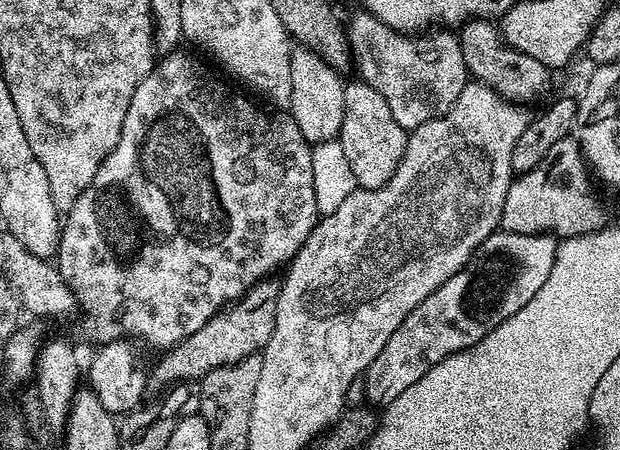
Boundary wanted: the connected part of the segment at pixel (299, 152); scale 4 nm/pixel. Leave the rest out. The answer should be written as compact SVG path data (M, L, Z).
M178 49L162 58L160 62L154 66L147 77L143 77L143 81L139 81L139 85L135 89L135 93L131 97L131 105L127 105L127 117L123 117L123 129L119 141L115 145L115 149L111 149L111 153L107 153L107 157L99 165L99 173L95 173L95 177L91 181L91 185L81 194L75 201L75 205L63 219L61 228L61 240L57 246L57 254L55 256L55 266L58 273L63 277L63 281L71 289L71 293L77 298L77 306L80 314L85 314L89 318L89 331L98 340L98 344L116 343L118 341L138 341L142 339L145 343L150 343L153 347L161 347L160 349L168 349L174 347L179 341L183 341L187 337L191 337L191 333L195 333L195 329L203 329L203 325L207 325L207 321L211 321L211 317L215 317L221 311L225 310L230 303L236 303L249 288L254 287L262 279L268 279L274 274L276 267L284 268L293 262L293 259L299 253L299 249L307 241L307 237L313 232L313 226L317 224L318 214L315 205L315 185L311 177L311 145L303 137L303 133L299 129L299 125L295 122L292 114L277 113L281 115L272 115L269 111L260 111L251 100L245 95L236 95L223 80L217 75L212 75L203 64L197 59L192 59L189 55L184 55L184 50Z

